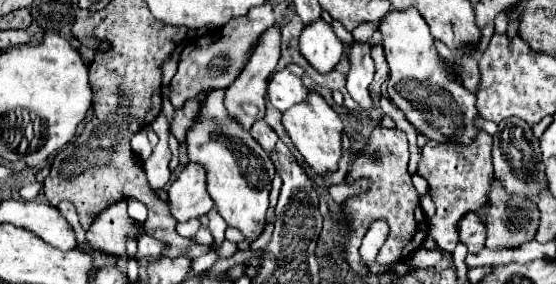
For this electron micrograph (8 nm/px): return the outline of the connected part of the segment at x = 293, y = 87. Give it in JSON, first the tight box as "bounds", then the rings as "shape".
{"bounds":[267,71,307,113],"shape":[[[279,71],[273,75],[273,79],[267,83],[267,91],[269,91],[269,99],[271,103],[283,113],[289,107],[293,107],[295,103],[303,103],[307,99],[307,87],[301,83],[299,77],[295,77],[293,73]]]}

